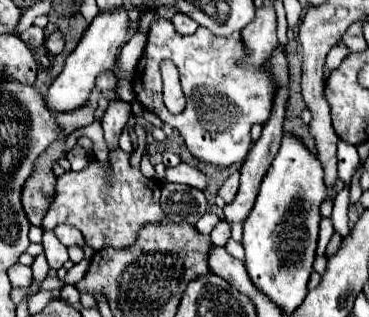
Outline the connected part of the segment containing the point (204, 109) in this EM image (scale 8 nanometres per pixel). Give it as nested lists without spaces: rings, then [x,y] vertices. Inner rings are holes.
[[[154,18],[148,32],[148,44],[132,76],[132,86],[138,102],[172,124],[184,138],[188,150],[204,162],[230,166],[246,158],[252,145],[250,131],[254,124],[266,124],[276,98],[276,84],[270,78],[270,60],[260,68],[238,64],[246,58],[240,32],[216,36],[208,28],[198,28],[192,36],[182,36],[166,18]],[[170,58],[180,70],[180,84],[186,98],[186,108],[180,114],[170,114],[162,102],[160,62]]]

